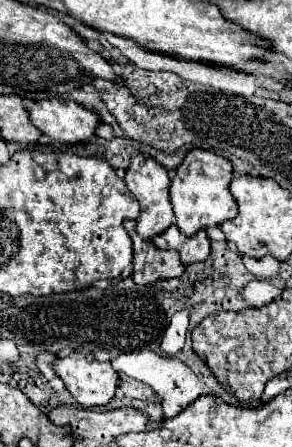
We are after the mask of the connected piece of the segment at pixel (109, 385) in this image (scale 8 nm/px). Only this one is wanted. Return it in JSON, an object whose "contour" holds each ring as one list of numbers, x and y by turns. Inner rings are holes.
{"contour":[[80,351,58,357,54,361,54,373,82,407,110,403,118,387,118,373,112,369,110,361,102,363]]}

